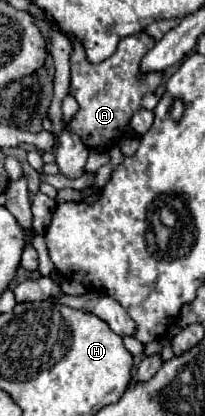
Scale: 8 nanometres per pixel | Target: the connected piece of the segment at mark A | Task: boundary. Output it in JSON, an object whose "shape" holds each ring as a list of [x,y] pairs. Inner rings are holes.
{"shape":[[[143,31],[139,35],[129,35],[119,41],[117,51],[109,59],[105,59],[97,65],[87,61],[83,47],[79,43],[73,47],[71,91],[69,93],[79,103],[79,113],[69,123],[69,129],[75,131],[89,149],[107,151],[107,147],[115,139],[127,135],[129,119],[135,111],[141,109],[143,95],[153,93],[161,85],[161,81],[163,81],[161,73],[149,73],[149,75],[139,73],[139,61],[153,45],[155,45],[155,41]]]}

